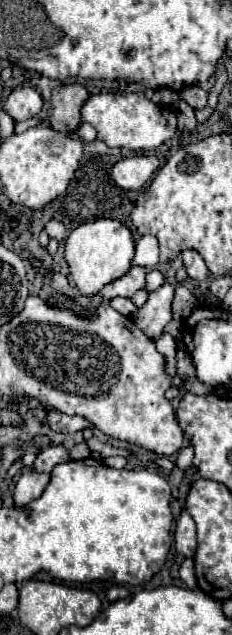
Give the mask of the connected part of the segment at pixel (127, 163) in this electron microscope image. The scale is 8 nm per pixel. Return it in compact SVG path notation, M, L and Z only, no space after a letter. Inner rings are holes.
M139 154L139 156L127 156L121 158L111 174L113 180L125 188L125 190L139 190L143 188L143 184L155 174L155 170L159 168L159 158L153 154Z

